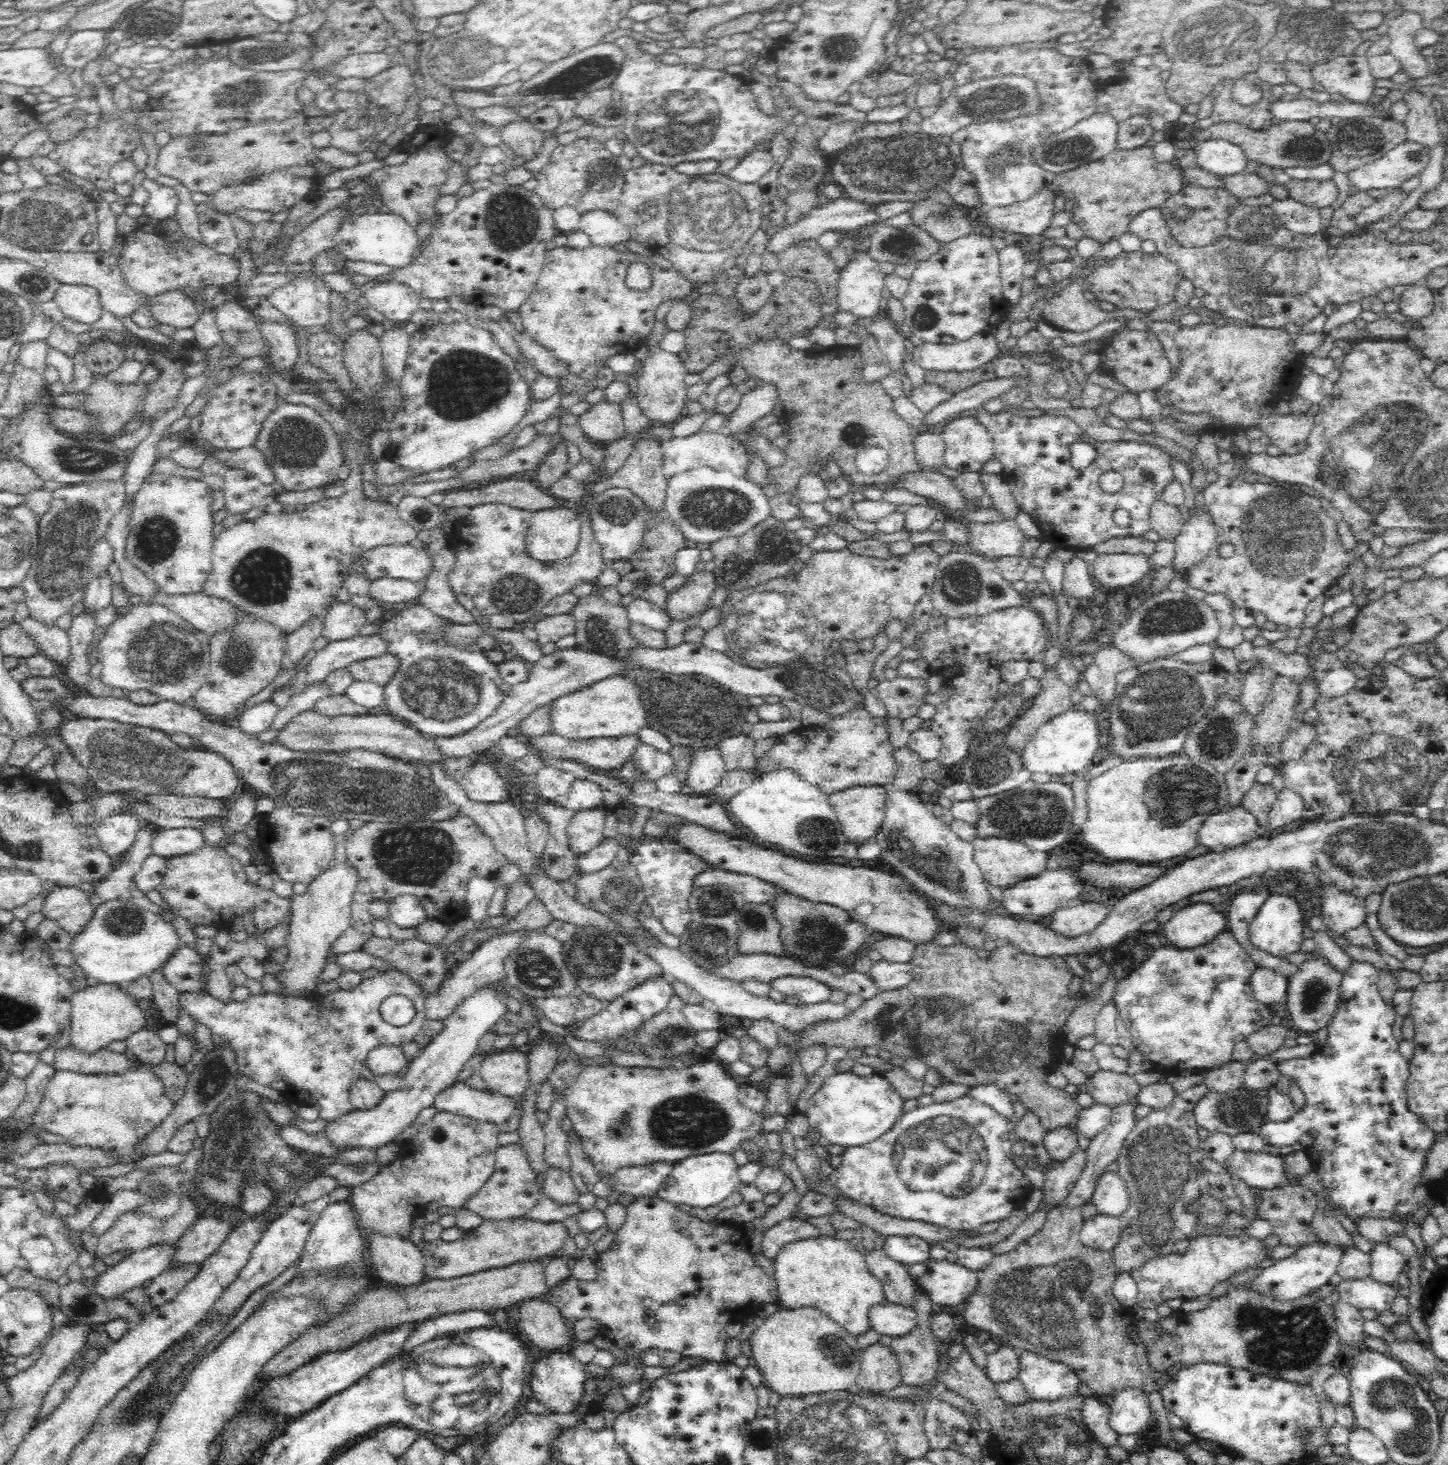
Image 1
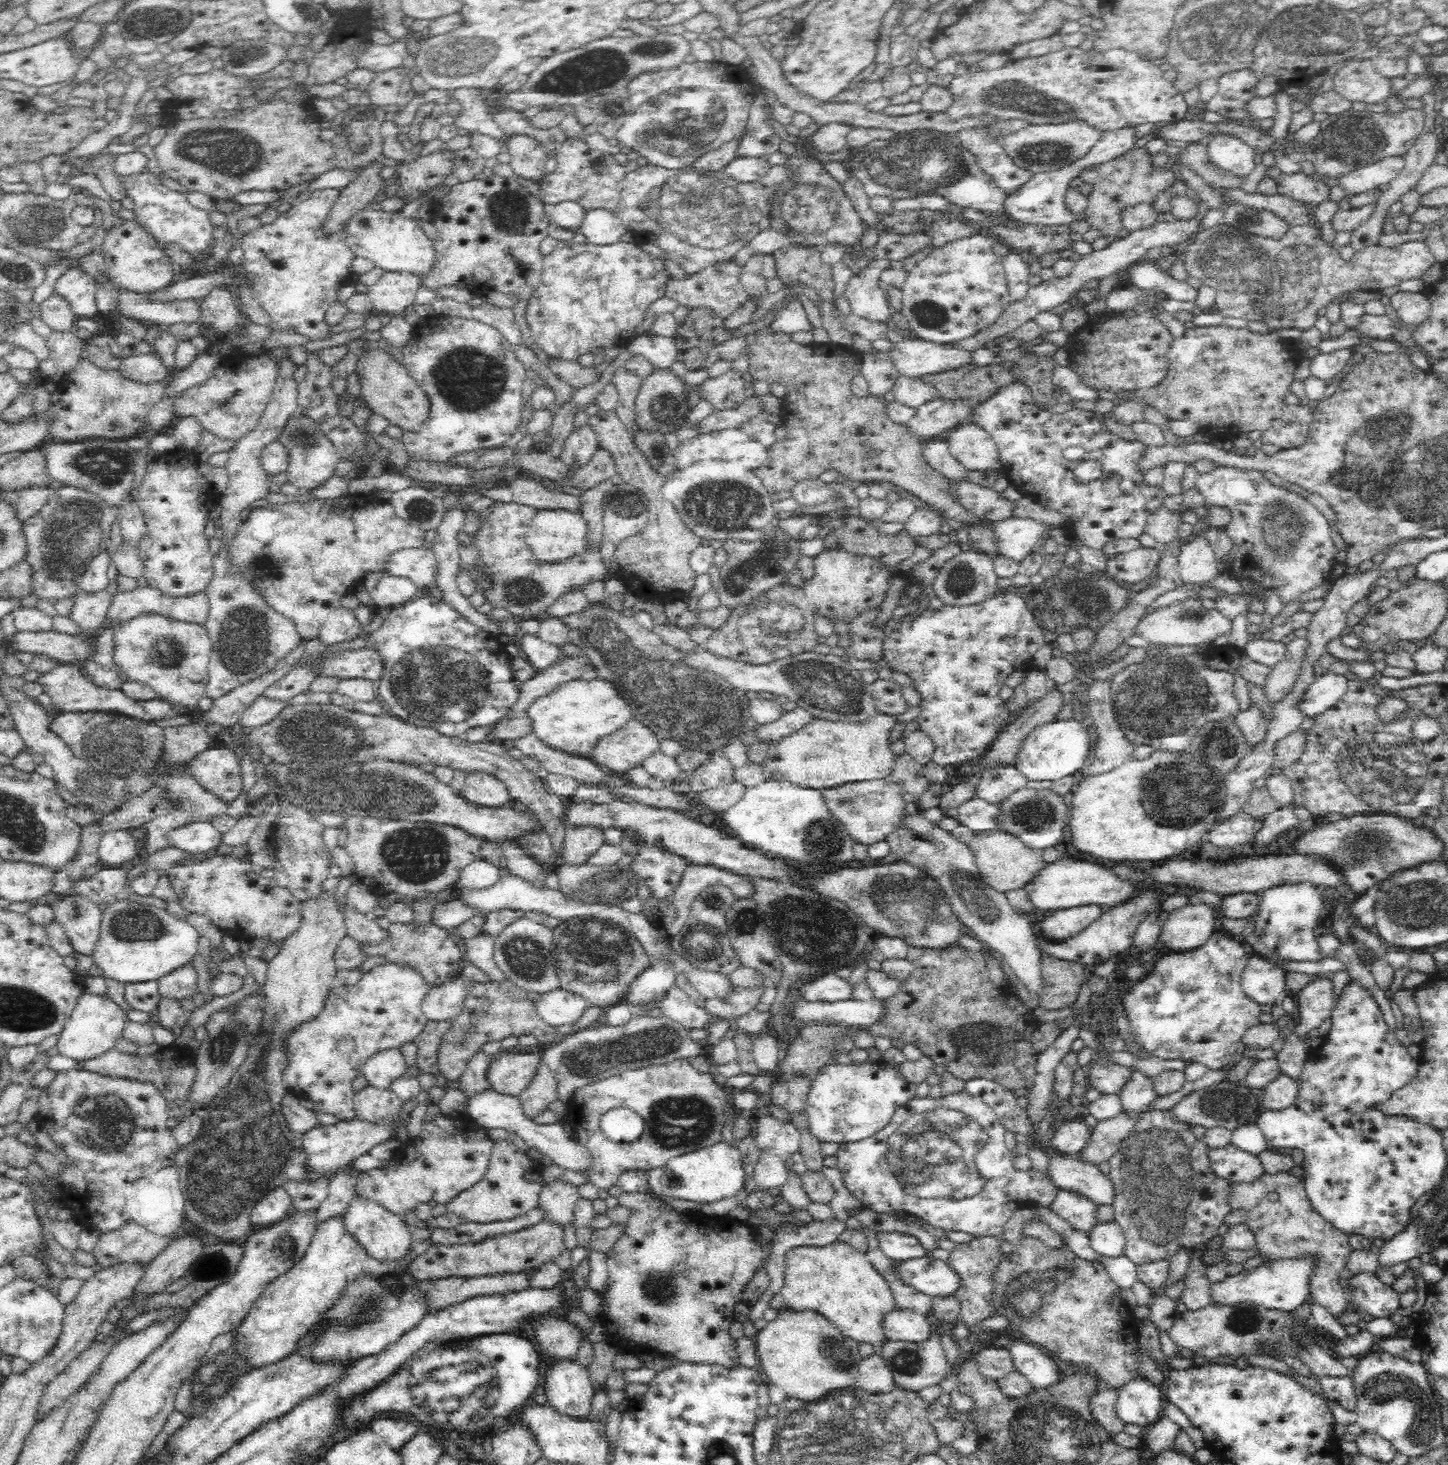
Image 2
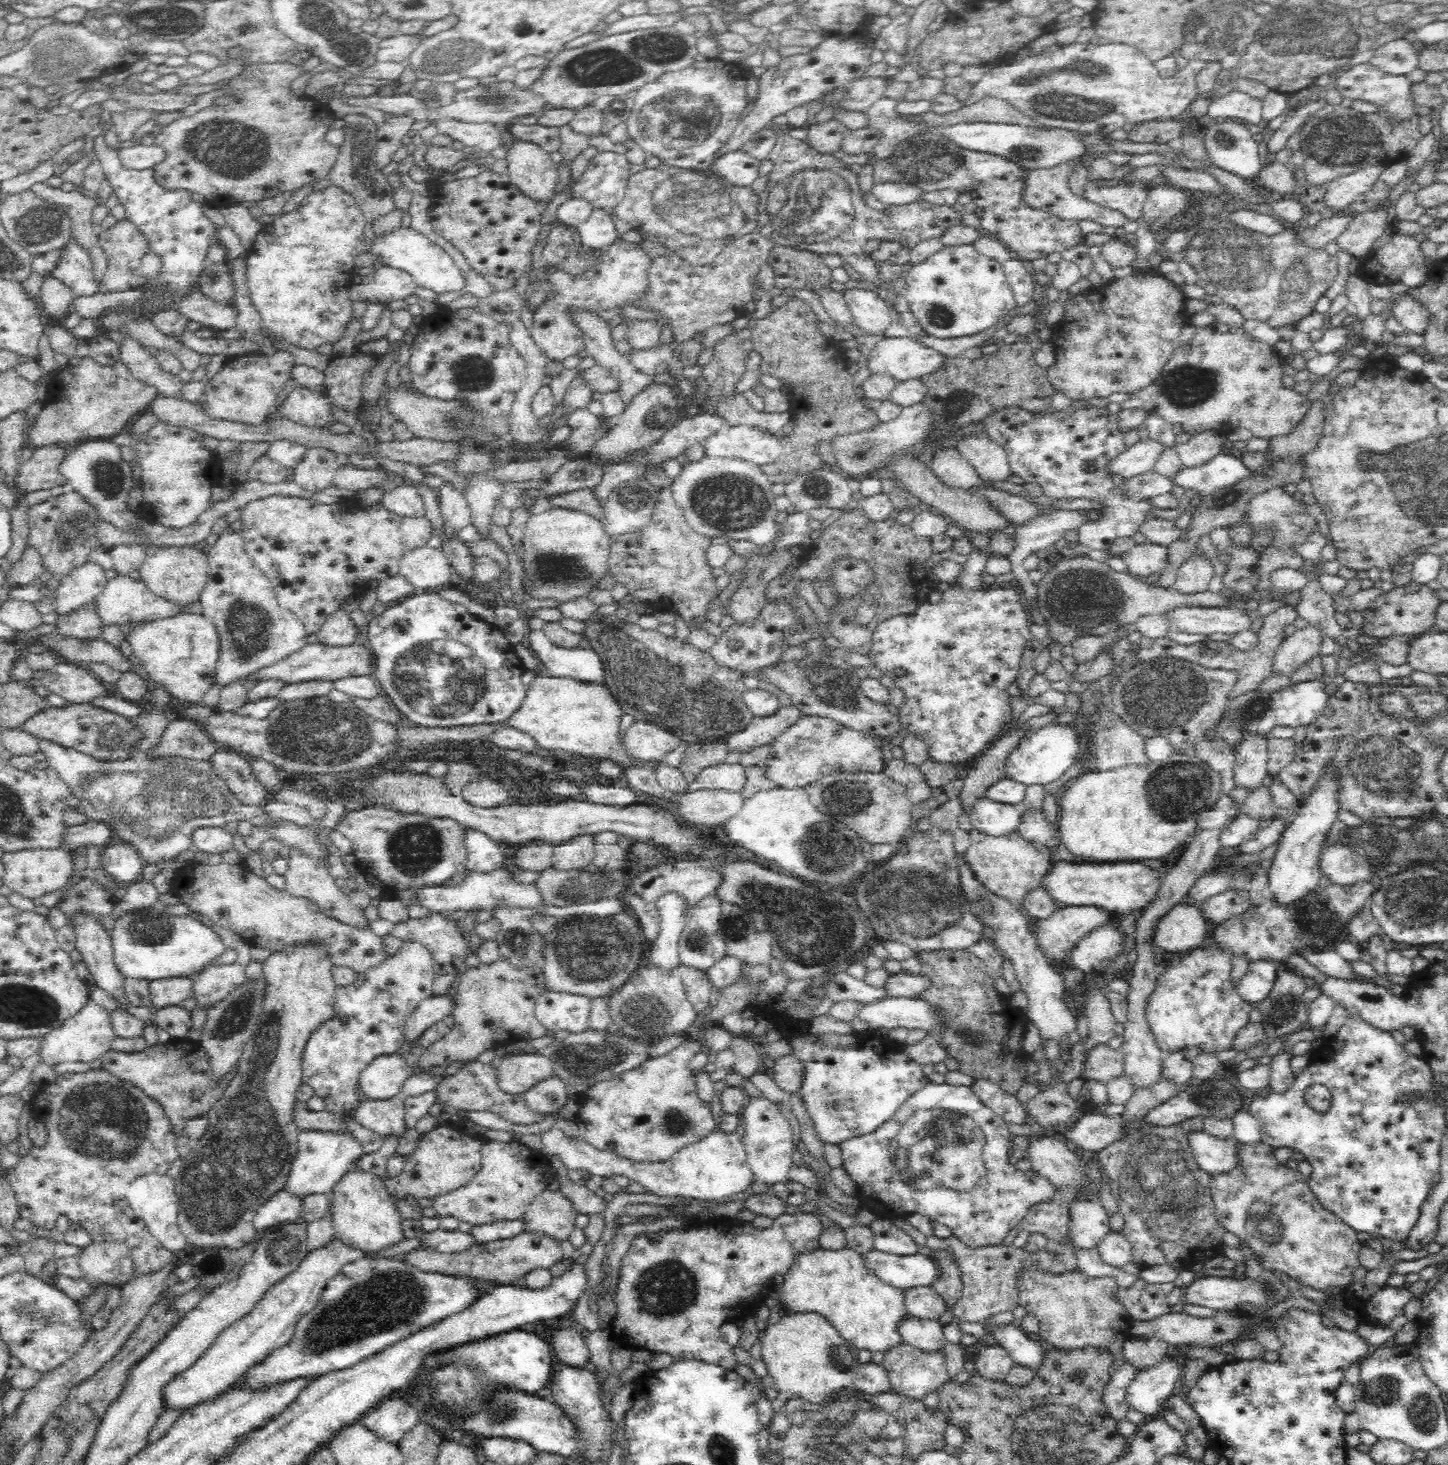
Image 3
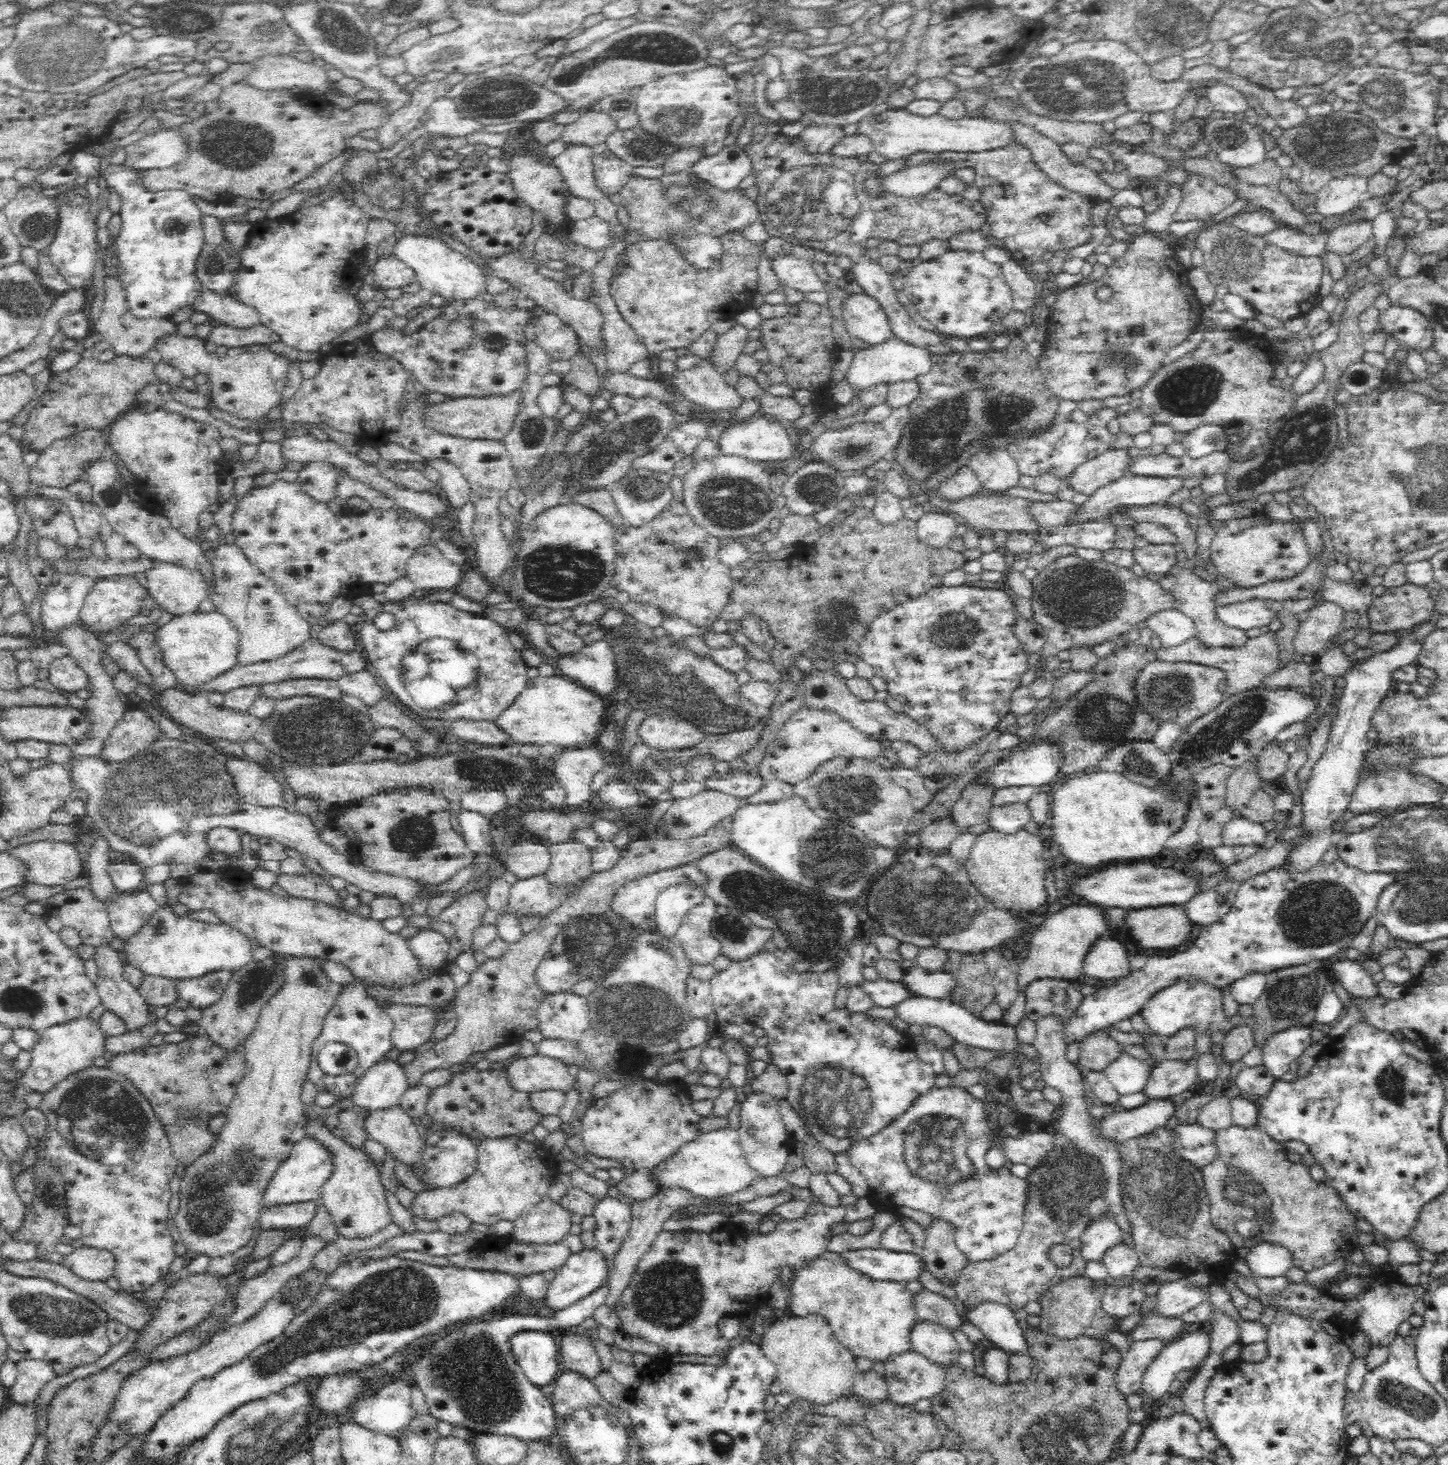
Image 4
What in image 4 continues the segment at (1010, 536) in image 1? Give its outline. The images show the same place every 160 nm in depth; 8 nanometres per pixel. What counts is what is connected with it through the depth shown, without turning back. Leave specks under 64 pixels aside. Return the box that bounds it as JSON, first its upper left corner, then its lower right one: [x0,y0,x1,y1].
[1079,476,1188,522]

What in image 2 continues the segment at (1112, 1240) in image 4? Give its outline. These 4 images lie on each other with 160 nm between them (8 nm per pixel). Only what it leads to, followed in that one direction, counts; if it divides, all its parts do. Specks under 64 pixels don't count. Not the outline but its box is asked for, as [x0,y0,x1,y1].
[1050,1189,1100,1237]

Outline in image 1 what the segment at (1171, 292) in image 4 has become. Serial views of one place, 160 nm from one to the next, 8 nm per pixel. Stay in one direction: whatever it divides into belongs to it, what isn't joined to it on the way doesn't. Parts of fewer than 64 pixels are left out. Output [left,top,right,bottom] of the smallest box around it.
[1098,325,1172,393]

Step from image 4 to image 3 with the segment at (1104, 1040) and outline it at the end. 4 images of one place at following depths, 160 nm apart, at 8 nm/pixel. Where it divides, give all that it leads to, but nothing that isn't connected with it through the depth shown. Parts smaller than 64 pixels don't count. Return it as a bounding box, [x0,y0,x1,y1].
[1082,1044,1125,1082]

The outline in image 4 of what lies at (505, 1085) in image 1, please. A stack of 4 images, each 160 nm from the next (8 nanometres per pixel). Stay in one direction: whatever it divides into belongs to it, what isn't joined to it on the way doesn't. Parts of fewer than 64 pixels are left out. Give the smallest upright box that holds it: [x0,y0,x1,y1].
[506,1056,574,1095]

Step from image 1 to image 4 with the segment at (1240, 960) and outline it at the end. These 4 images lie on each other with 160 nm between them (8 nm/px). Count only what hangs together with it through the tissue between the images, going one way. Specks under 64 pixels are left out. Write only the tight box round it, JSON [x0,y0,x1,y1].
[1140,980,1243,1039]

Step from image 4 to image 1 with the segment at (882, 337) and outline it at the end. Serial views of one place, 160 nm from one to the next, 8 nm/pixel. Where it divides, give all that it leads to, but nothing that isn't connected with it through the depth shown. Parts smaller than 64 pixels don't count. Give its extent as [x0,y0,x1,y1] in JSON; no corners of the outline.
[837,247,885,318]

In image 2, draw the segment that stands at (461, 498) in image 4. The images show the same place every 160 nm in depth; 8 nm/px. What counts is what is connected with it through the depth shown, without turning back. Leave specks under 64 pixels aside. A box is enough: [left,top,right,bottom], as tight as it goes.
[429,505,501,635]

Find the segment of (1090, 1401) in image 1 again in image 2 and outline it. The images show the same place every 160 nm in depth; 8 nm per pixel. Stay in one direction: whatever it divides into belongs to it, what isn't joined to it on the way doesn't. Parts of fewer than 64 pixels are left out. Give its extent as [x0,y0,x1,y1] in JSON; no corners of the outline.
[1091,1386,1127,1435]

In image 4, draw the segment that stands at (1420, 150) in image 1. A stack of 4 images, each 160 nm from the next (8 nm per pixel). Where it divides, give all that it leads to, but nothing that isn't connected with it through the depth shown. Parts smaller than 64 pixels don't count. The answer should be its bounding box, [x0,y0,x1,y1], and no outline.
[1315,176,1367,217]

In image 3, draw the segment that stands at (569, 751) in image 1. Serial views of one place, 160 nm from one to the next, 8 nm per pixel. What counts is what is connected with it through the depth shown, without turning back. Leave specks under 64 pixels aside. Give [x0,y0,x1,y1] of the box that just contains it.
[622,720,684,760]

